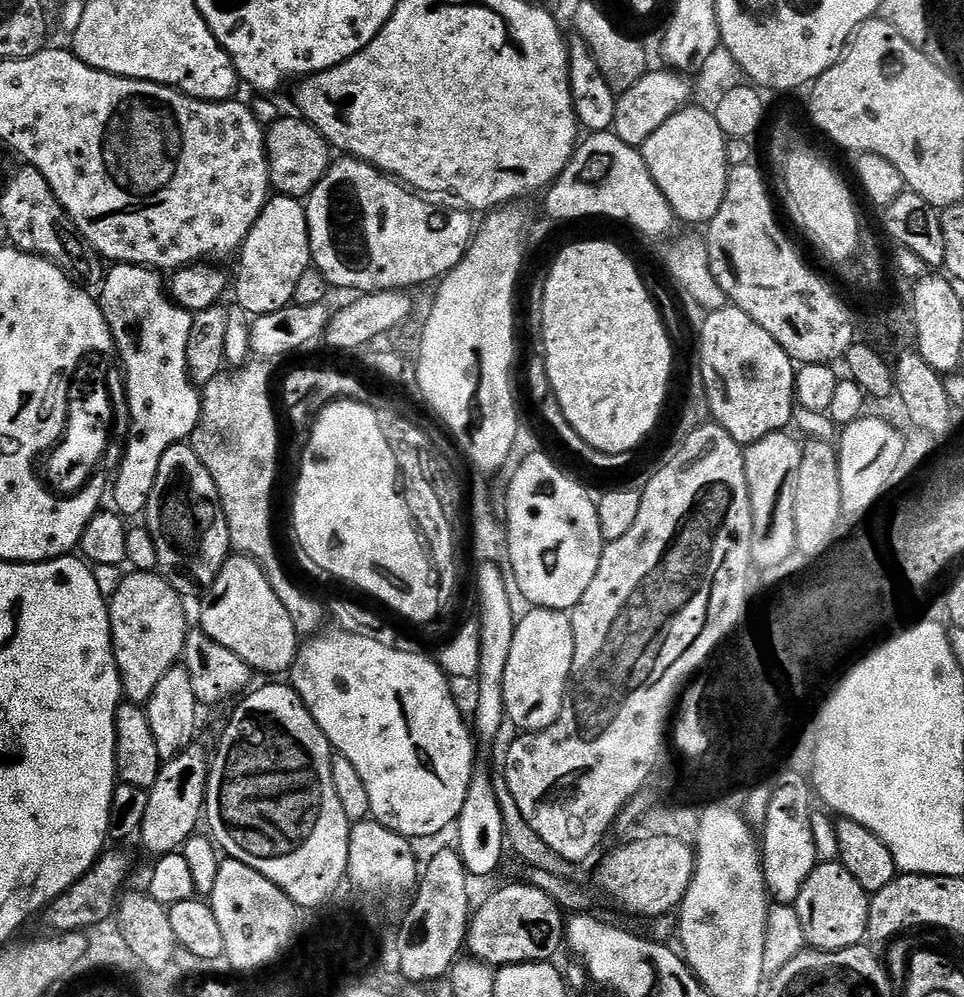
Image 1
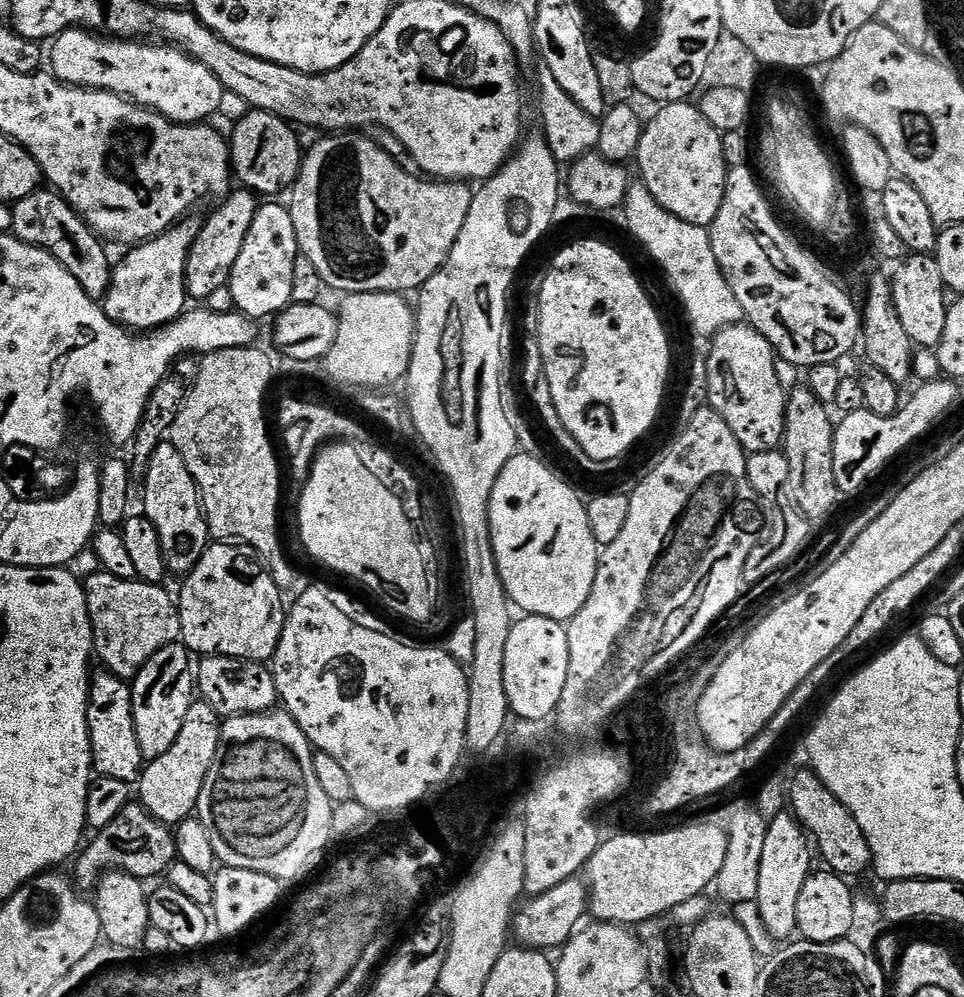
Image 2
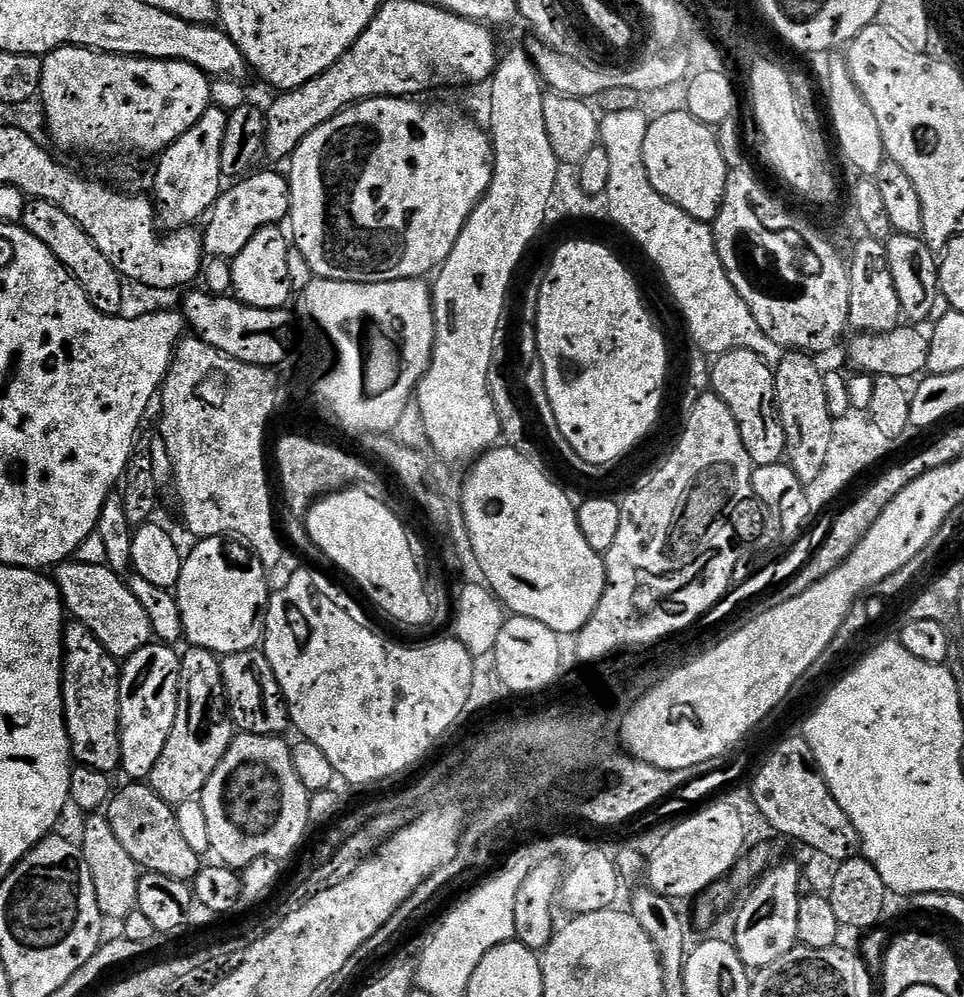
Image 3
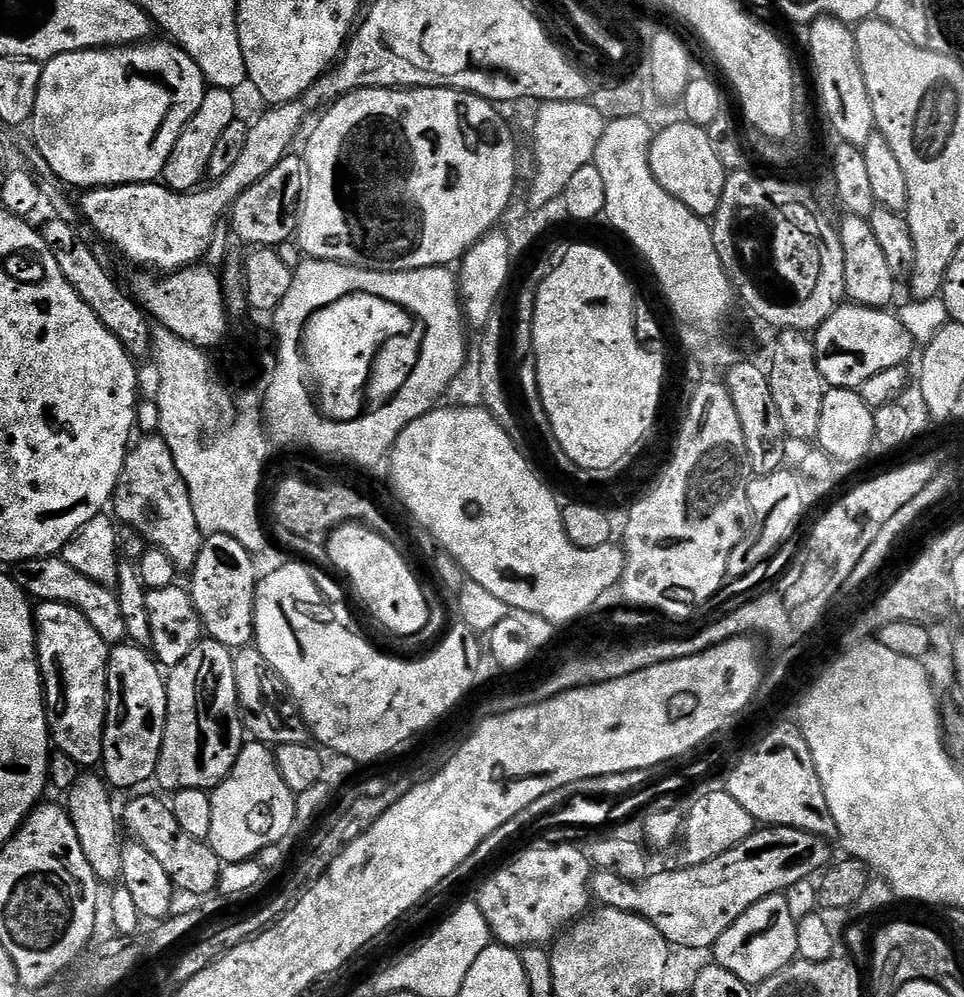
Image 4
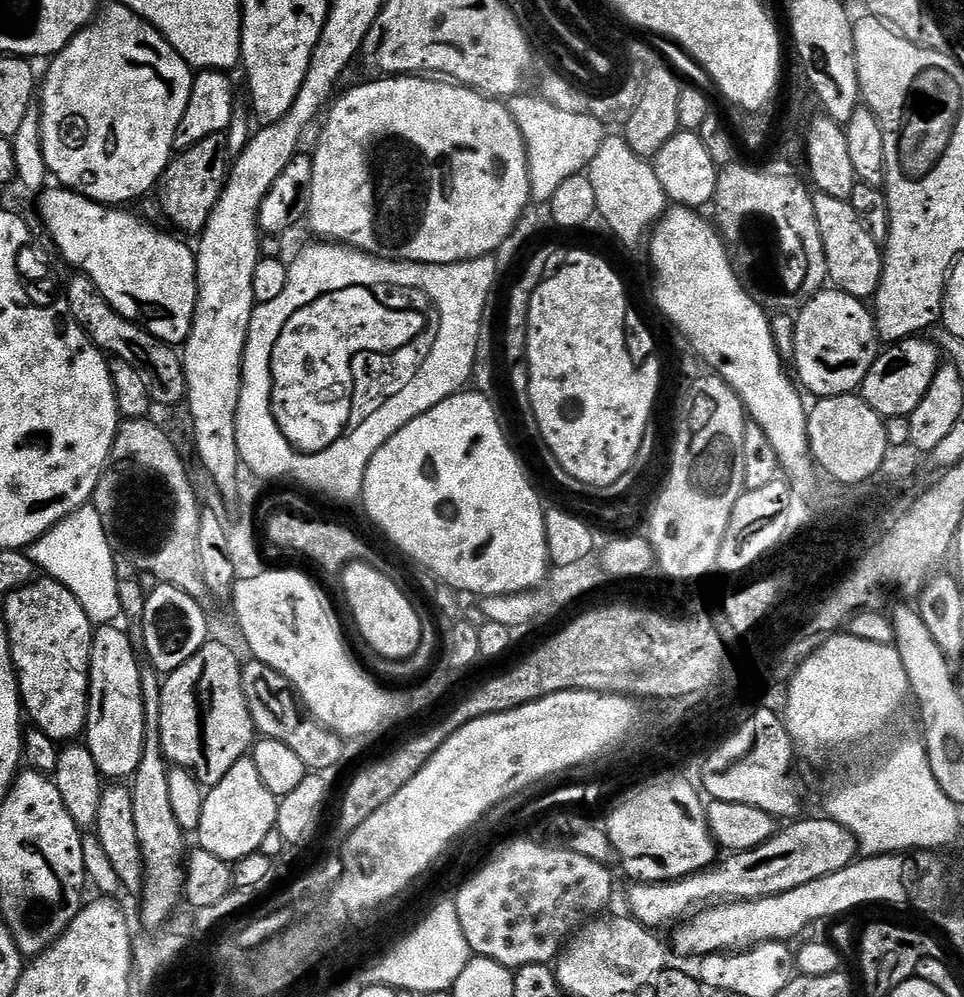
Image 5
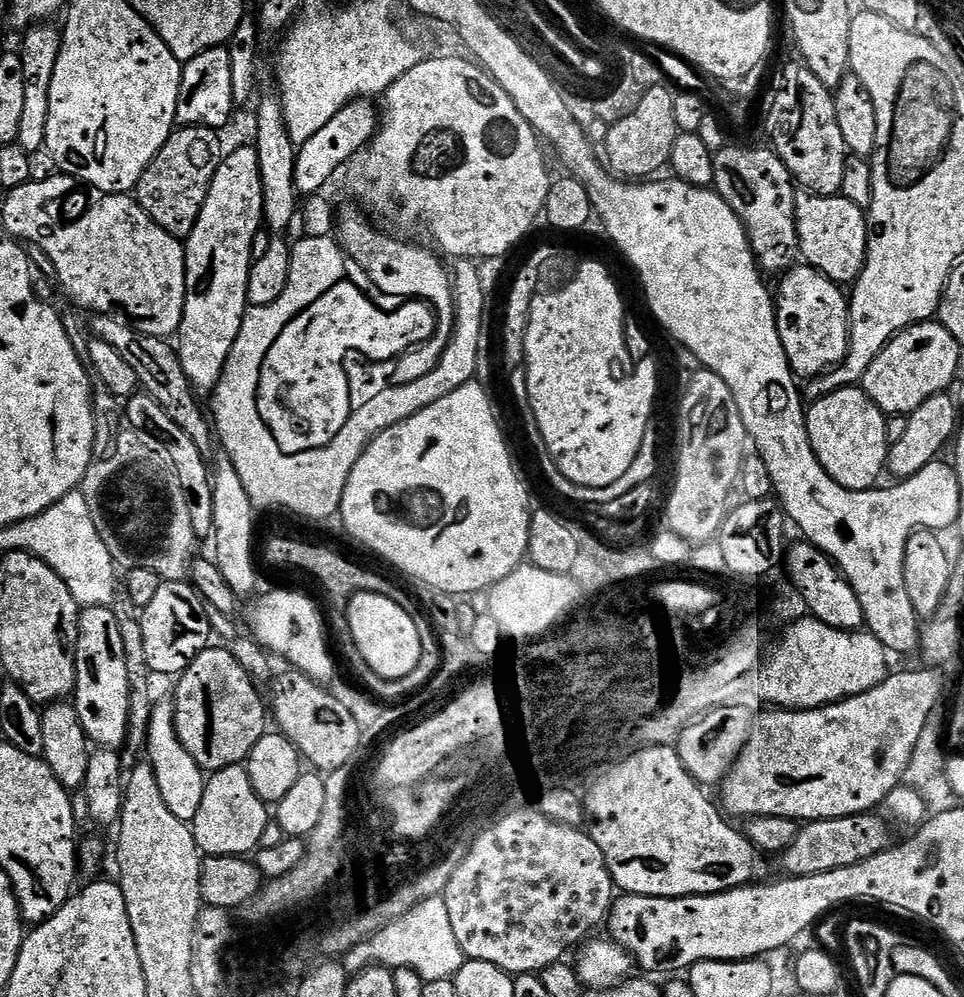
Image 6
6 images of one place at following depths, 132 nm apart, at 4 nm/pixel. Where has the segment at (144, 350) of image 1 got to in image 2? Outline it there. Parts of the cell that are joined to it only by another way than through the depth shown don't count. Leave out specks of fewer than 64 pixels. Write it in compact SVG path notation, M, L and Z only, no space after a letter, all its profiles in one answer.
M185 218L153 240L146 240L135 245L132 252L121 264L112 270L112 285L104 296L102 307L104 313L122 327L137 333L150 332L161 328L172 320L177 320L189 303L188 287L184 281L186 262L190 250L200 233L199 219Z

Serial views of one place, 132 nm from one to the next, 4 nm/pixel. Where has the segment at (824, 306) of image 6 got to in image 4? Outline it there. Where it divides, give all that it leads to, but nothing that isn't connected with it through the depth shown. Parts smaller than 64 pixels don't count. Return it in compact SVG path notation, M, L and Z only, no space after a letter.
M847 303L815 329L813 343L819 374L827 387L858 390L873 376L905 365L916 345L895 313Z

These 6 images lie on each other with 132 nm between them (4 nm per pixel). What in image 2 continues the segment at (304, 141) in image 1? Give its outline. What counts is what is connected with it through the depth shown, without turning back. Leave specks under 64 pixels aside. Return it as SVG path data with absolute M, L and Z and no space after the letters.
M257 108L249 110L241 120L231 125L230 147L232 150L232 170L237 181L245 189L264 198L276 198L280 191L291 189L300 177L300 167L304 164L305 149L300 149L297 129L288 121Z

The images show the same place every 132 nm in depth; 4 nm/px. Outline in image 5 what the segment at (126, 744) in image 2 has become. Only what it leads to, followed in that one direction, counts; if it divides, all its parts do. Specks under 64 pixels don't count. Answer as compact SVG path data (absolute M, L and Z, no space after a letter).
M37 578L31 584L7 593L3 597L2 619L8 627L12 665L20 683L23 711L42 734L57 742L72 742L85 735L88 726L88 675L94 625L74 596L59 581Z

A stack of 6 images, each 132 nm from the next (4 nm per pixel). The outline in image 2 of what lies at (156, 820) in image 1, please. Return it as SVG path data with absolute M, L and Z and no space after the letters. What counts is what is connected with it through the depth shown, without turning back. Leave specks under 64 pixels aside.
M197 699L190 706L190 710L186 710L186 722L182 722L182 730L174 741L174 746L170 746L170 750L166 750L166 754L162 754L162 758L147 761L138 781L138 800L158 822L175 826L189 819L195 813L198 798L202 794L202 786L206 782L206 774L210 774L214 754L218 754L221 723L221 716L206 701Z

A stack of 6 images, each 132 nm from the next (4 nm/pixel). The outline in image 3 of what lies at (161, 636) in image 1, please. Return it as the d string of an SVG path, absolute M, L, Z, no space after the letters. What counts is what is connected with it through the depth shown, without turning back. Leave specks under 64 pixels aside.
M69 558L63 564L55 565L54 579L67 615L73 621L85 624L105 650L118 662L123 662L142 650L142 646L153 643L154 637L146 610L138 603L138 598L134 598L126 580L110 567L107 563L87 565Z

